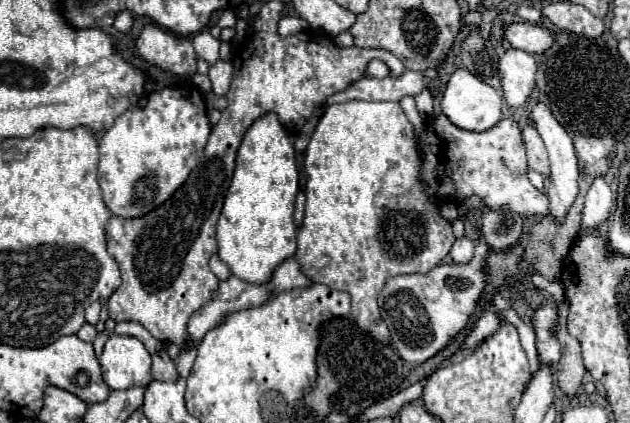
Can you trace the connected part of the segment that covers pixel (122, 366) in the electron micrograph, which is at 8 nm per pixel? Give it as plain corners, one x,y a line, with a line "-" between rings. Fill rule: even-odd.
109,318
105,322
105,329
109,331
109,340
105,342
105,348
99,356
101,364
101,374
105,384
111,390
127,390
133,386
147,386
151,382
151,356
145,350
145,346
133,338
133,336
119,336
111,332
115,327
115,321

